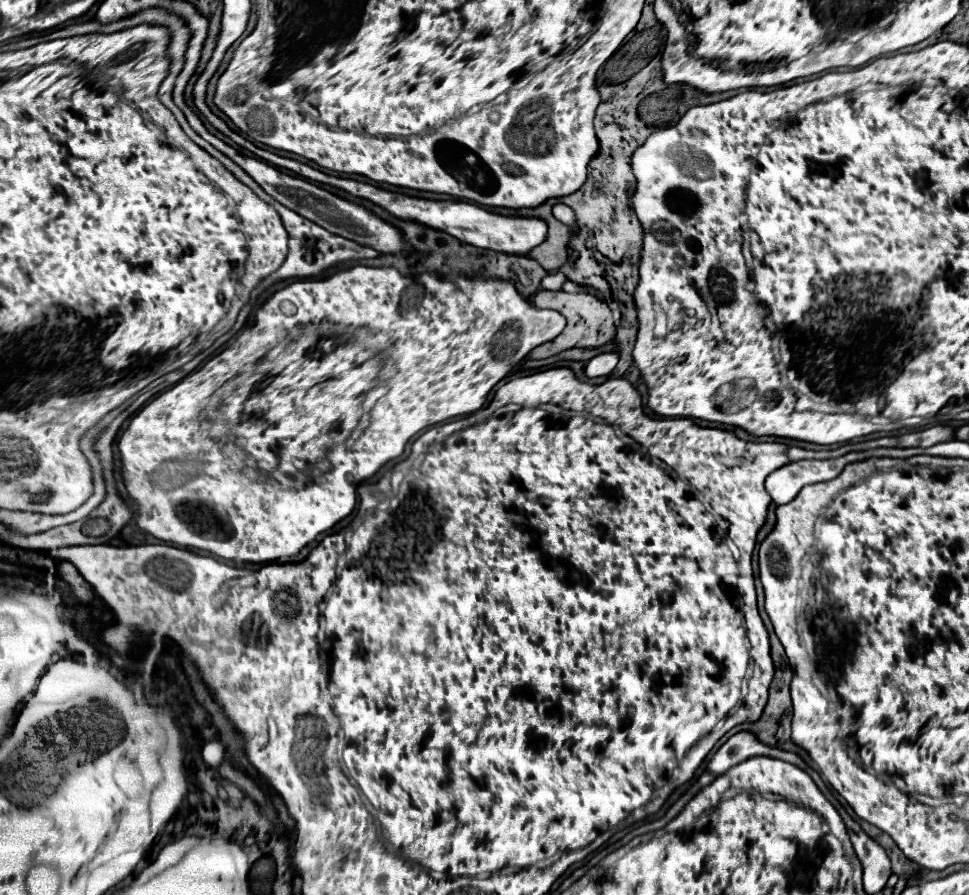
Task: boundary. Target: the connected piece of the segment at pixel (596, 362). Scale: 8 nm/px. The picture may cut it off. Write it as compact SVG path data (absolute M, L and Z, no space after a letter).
M601 353L592 358L585 367L587 377L604 377L610 375L618 363L618 353Z

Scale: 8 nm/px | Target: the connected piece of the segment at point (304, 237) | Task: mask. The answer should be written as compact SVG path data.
M258 193L258 195L260 195L264 201L268 201L268 203L278 211L278 215L282 217L284 227L286 227L286 231L288 231L288 235L290 235L290 253L288 253L286 261L282 263L282 267L280 267L274 275L266 277L266 281L262 281L262 283L252 291L250 303L242 309L242 313L239 313L237 317L234 325L234 333L242 329L244 324L246 325L252 311L252 301L254 301L264 289L268 289L270 285L274 285L276 281L282 281L282 279L296 279L296 277L298 277L298 279L308 279L308 277L316 277L316 275L320 275L322 271L326 271L326 269L330 269L330 267L334 267L334 265L346 263L346 261L360 261L360 259L378 257L378 253L376 253L374 249L362 247L362 245L358 245L358 243L354 243L354 241L348 241L348 239L344 239L344 237L338 237L338 235L328 233L326 229L314 225L312 221L308 221L308 219L300 217L298 213L290 211L288 207L280 205L280 203L278 203L274 197L270 197L268 193Z

